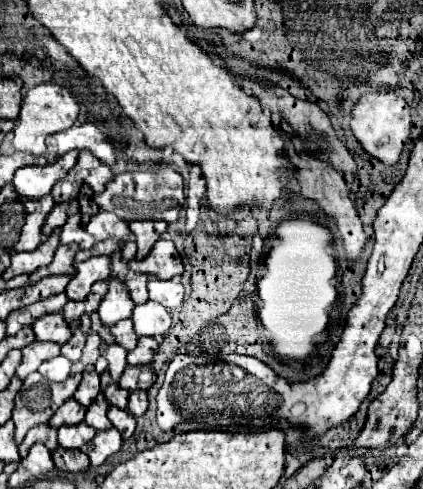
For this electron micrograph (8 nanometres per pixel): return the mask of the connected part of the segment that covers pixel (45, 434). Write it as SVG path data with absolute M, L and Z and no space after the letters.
M36 426L36 428L32 428L32 430L26 434L24 442L18 446L20 458L24 458L24 456L28 454L28 450L32 448L34 442L42 442L50 452L54 452L54 450L58 448L58 442L56 442L56 430L52 430L50 426Z

